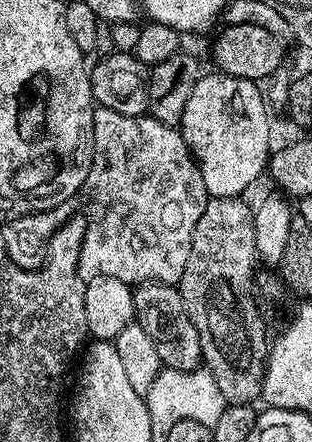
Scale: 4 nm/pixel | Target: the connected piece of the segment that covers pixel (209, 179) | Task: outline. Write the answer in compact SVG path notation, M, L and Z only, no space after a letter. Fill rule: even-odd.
M217 70L211 71L211 73L211 76L199 75L196 86L192 86L192 95L188 98L188 106L184 106L184 118L180 125L180 131L195 162L198 163L198 169L204 178L207 197L241 197L246 194L242 192L248 191L261 176L264 176L272 155L270 116L266 113L266 110L268 111L267 97L255 81L224 76Z

